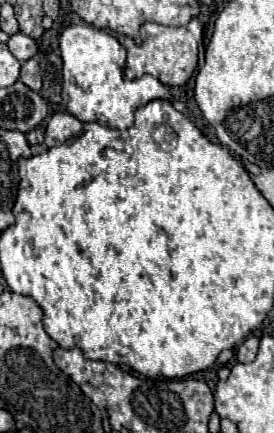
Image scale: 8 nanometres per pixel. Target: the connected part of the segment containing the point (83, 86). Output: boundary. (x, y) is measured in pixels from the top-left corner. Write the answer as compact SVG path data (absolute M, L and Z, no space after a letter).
M71 25L61 33L59 49L61 49L61 59L63 59L63 89L61 89L63 105L73 117L77 117L83 123L87 123L87 121L103 123L105 121L105 125L109 125L113 129L119 129L119 131L125 131L125 129L129 129L133 125L133 113L141 105L147 105L153 99L169 99L175 105L175 109L185 111L185 105L181 101L175 101L171 97L169 89L161 81L157 81L155 77L143 75L143 77L133 79L133 81L127 79L123 75L125 47L113 35L109 35L109 33L101 31L101 29L95 29L95 27L89 27L89 25Z

